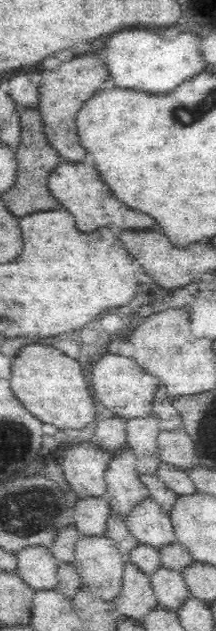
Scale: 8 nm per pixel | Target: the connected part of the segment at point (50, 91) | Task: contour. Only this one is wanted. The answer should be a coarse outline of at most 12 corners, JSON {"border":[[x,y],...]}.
{"border":[[93,56],[35,78],[45,145],[60,162],[86,161],[73,116],[102,88]]}

